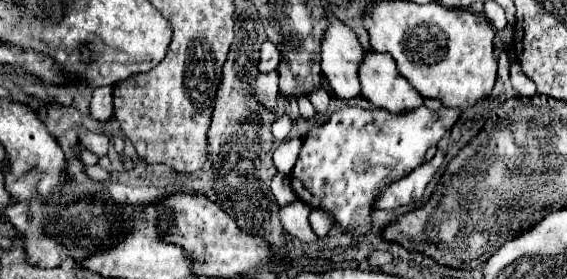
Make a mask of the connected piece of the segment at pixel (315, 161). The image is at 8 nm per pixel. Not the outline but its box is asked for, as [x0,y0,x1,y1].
[291,105,461,235]

